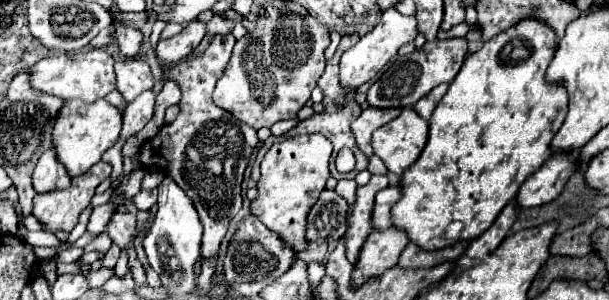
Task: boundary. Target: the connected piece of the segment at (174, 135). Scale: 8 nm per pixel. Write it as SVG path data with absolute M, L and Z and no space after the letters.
M216 34L210 48L200 58L184 60L164 76L164 80L172 78L182 88L180 114L172 124L162 126L160 132L148 142L150 154L160 158L146 160L146 144L140 152L142 166L162 168L194 200L200 222L204 226L202 238L204 258L218 252L230 220L242 208L242 178L248 166L248 158L258 144L254 128L246 126L244 122L238 122L232 114L228 114L226 110L218 108L212 102L214 86L230 62L232 48L234 48L232 34Z

